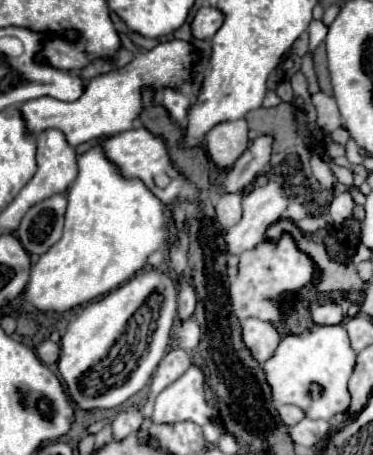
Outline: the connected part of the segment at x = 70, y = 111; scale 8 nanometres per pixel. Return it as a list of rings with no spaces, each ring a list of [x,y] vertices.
[[[170,40],[164,44],[158,44],[154,50],[146,54],[136,54],[136,58],[118,70],[112,70],[108,74],[96,76],[88,82],[88,92],[80,96],[80,100],[74,102],[60,102],[56,98],[38,98],[22,104],[24,120],[28,120],[28,128],[32,128],[32,134],[38,134],[48,128],[58,128],[64,132],[70,146],[78,146],[84,142],[100,140],[102,136],[112,136],[126,132],[134,126],[138,120],[142,98],[140,88],[158,88],[158,86],[172,86],[176,88],[180,82],[190,80],[190,66],[196,58],[194,48],[184,40]]]

